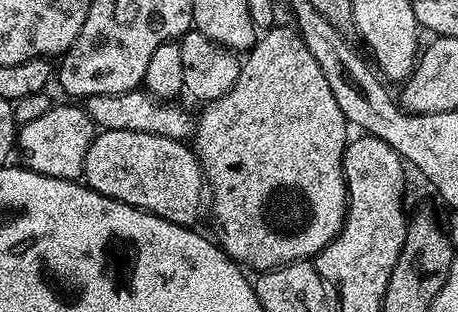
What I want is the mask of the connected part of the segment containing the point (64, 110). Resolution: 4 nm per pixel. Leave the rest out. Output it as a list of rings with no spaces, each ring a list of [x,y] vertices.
[[[66,102],[70,104],[58,104],[55,103],[51,108],[48,110],[48,114],[44,114],[41,118],[36,118],[32,122],[28,122],[27,124],[21,125],[17,129],[16,132],[16,152],[17,155],[22,155],[21,163],[25,165],[25,167],[31,168],[36,174],[44,174],[48,178],[60,178],[61,180],[82,180],[82,171],[84,170],[84,158],[88,154],[88,146],[92,141],[94,141],[96,135],[96,125],[93,121],[90,120],[89,114],[87,114],[85,107],[79,106],[78,108],[76,105],[77,103],[74,102]]]

